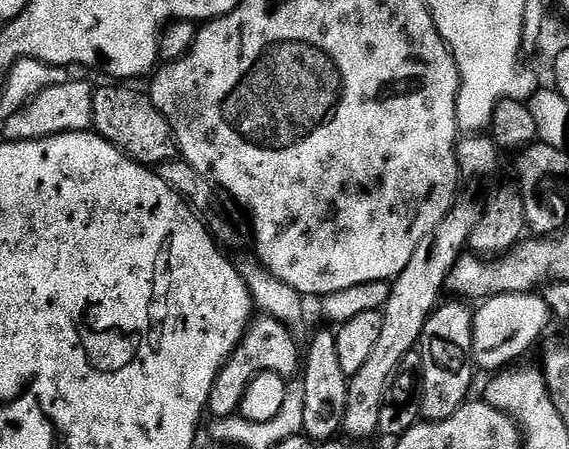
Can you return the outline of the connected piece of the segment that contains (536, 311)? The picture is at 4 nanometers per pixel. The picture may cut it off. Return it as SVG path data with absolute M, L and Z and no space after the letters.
M505 292L501 296L488 297L473 314L473 350L471 355L474 365L478 369L486 368L489 374L508 369L512 365L509 364L512 360L519 359L544 334L545 327L549 323L551 323L551 317L544 295L531 292Z

